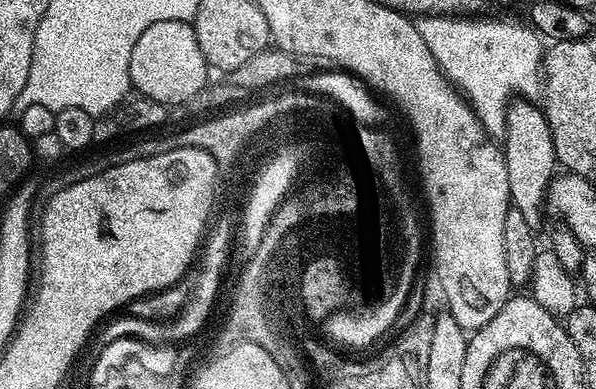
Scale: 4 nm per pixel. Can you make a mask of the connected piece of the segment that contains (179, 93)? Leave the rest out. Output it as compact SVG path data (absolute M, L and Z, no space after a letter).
M186 21L154 22L148 29L143 30L138 42L134 42L133 53L130 54L129 78L131 87L146 98L154 98L159 104L176 106L192 100L203 93L204 87L210 80L210 69L202 49L198 47L198 38L194 34L191 23Z

